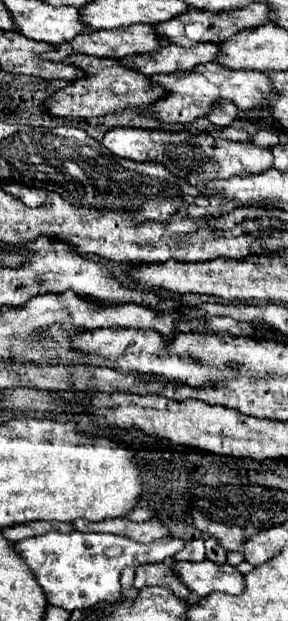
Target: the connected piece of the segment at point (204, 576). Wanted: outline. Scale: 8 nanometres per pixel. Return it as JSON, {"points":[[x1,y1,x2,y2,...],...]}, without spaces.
{"points":[[208,559,200,563,172,561,170,563,180,581,200,597,210,595,212,591,222,591,230,595,240,595,244,589,242,575,228,563,218,565]]}

